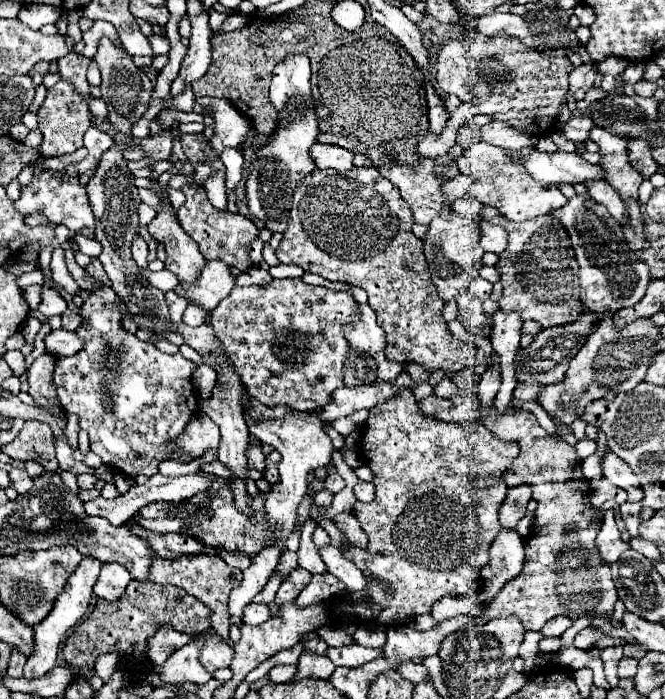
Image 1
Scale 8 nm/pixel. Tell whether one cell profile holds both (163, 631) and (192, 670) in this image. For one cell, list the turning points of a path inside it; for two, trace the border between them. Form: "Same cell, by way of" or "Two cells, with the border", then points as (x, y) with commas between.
Two cells, with the border (156, 668), (167, 662), (170, 654), (173, 654), (179, 647), (190, 643), (192, 638)

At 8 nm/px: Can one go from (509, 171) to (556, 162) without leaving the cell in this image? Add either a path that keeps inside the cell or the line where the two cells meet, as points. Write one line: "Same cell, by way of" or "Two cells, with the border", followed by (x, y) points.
Two cells, with the border (533, 149), (531, 154), (511, 155), (511, 159), (521, 164), (526, 169), (526, 172), (539, 183), (543, 185), (557, 185)

